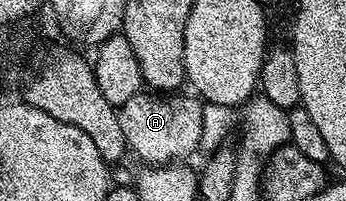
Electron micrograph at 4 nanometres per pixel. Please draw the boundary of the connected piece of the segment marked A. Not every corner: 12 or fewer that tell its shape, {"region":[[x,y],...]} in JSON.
{"region":[[142,91],[116,110],[144,164],[200,148],[196,96]]}

